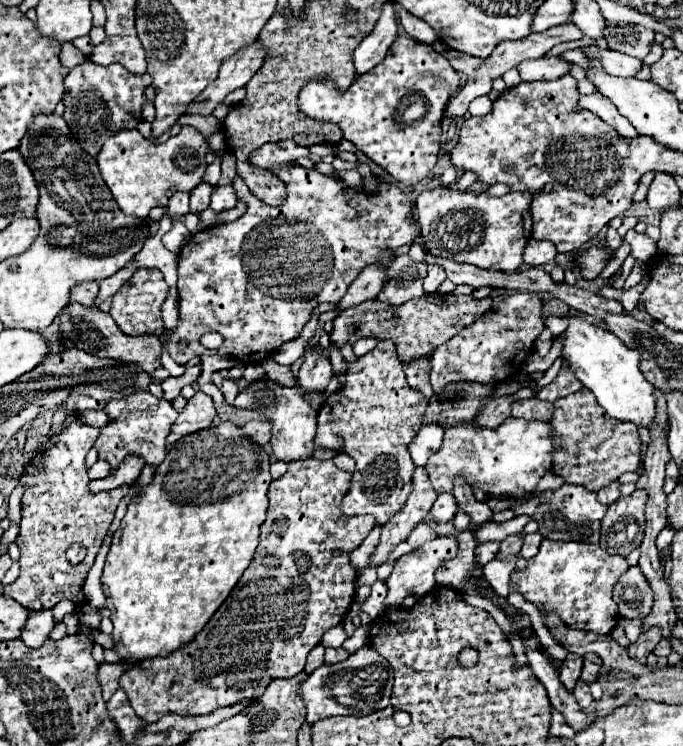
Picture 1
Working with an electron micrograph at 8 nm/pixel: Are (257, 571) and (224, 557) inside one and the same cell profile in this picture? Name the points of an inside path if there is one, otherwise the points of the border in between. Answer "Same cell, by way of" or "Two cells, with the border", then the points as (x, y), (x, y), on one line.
Two cells, with the border (215, 613), (224, 603), (224, 600), (232, 593), (234, 586), (240, 581), (246, 568), (250, 565), (259, 544), (261, 525), (266, 521), (267, 516)

